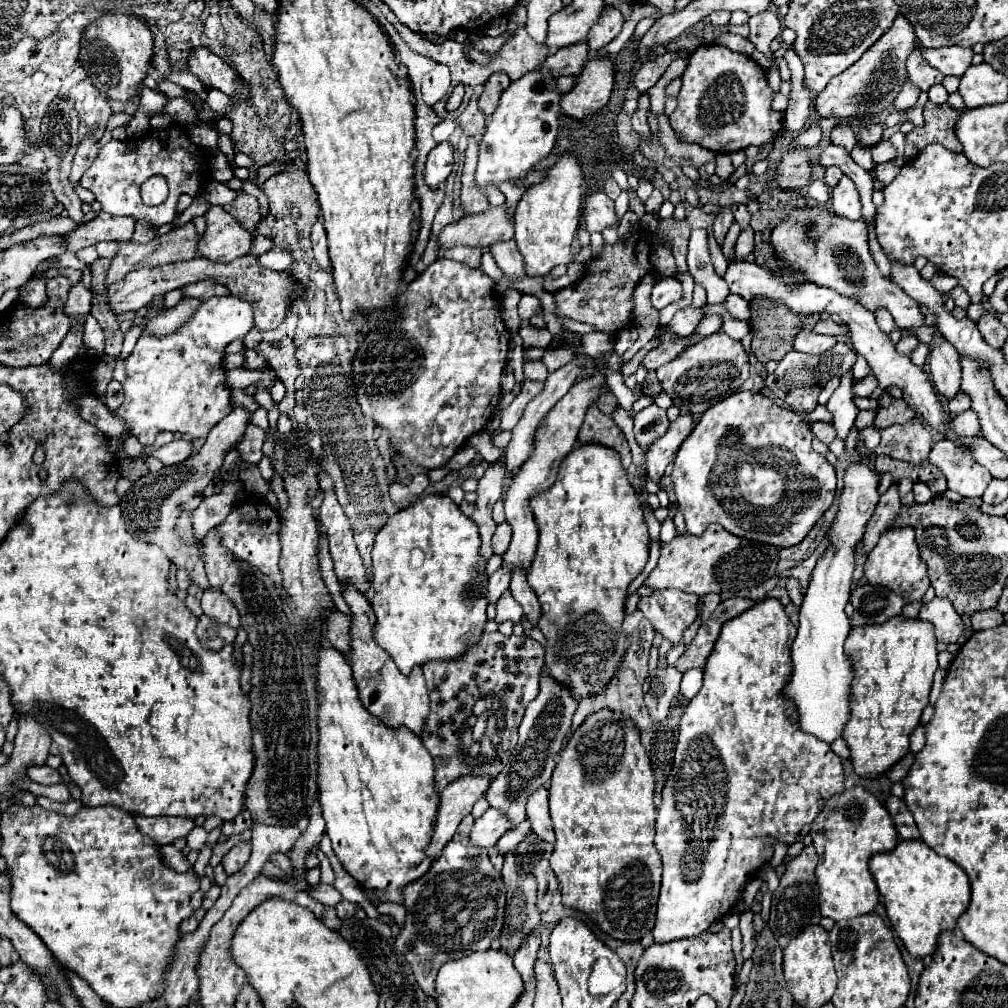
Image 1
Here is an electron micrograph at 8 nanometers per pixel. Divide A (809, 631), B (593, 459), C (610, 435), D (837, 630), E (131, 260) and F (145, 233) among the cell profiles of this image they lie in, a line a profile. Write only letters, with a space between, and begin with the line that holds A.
A D
B
C
E
F

